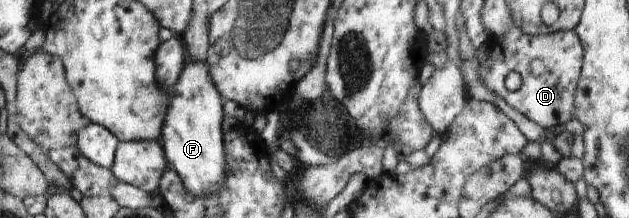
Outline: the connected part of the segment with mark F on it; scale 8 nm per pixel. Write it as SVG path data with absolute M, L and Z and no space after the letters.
M188 57L176 84L169 88L167 109L160 131L160 143L170 168L179 174L184 186L197 197L215 193L225 181L225 150L223 143L223 103L210 78L206 62Z

